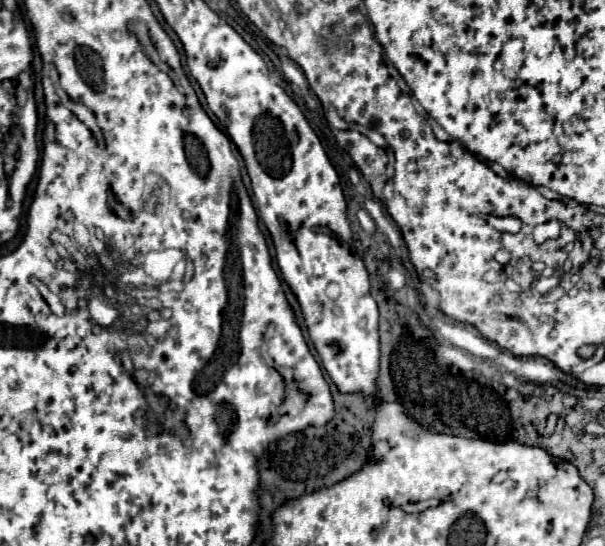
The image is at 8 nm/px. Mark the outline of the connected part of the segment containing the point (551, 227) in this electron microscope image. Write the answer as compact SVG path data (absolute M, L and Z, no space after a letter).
M551 220L545 224L539 225L536 227L536 243L537 244L542 244L544 240L539 239L539 238L544 238L544 237L539 237L539 236L548 236L545 238L550 238L550 239L557 239L560 236L560 225L558 224L558 221L556 220Z

